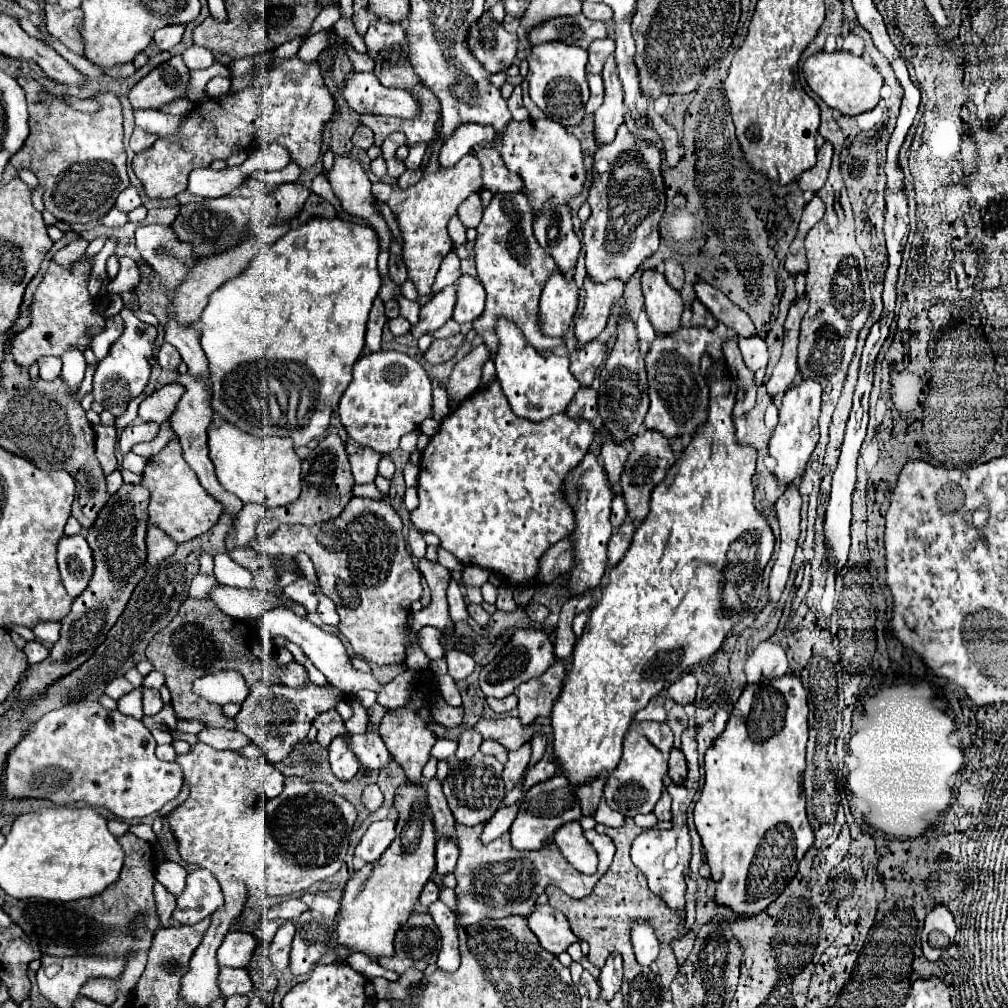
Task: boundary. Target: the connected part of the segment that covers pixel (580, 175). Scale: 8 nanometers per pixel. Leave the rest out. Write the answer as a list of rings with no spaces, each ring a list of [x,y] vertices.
[[[529,119],[529,121],[521,121],[521,123],[519,121],[511,121],[509,127],[507,127],[507,131],[503,133],[501,141],[497,141],[495,145],[501,151],[507,169],[513,171],[513,173],[517,173],[517,175],[521,175],[521,179],[525,183],[525,197],[531,201],[535,215],[543,209],[543,205],[545,205],[545,201],[549,197],[553,197],[555,203],[559,205],[559,203],[567,203],[573,195],[577,195],[581,191],[583,181],[585,181],[583,153],[581,153],[577,137],[571,135],[561,123],[555,123],[551,119],[541,119],[541,121]]]

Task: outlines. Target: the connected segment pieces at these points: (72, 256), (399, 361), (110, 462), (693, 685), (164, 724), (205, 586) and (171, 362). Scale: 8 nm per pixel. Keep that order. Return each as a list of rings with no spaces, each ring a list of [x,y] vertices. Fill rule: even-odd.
[[[79,237],[79,239],[71,241],[69,245],[65,245],[63,249],[59,249],[59,251],[55,253],[55,257],[53,257],[53,259],[55,259],[59,265],[69,267],[71,263],[75,263],[77,259],[81,259],[81,257],[85,255],[87,247],[89,247],[89,241],[87,241],[85,237]]]
[[[377,351],[357,359],[353,379],[339,401],[339,419],[359,445],[389,455],[399,447],[399,439],[415,431],[433,415],[431,379],[421,363],[399,351]]]
[[[97,425],[95,427],[97,439],[95,439],[95,447],[97,447],[97,459],[101,463],[101,469],[105,475],[117,469],[117,459],[115,459],[115,445],[117,445],[117,429],[115,427],[103,427]]]
[[[685,673],[683,677],[679,677],[675,683],[669,685],[667,693],[669,697],[679,703],[679,705],[687,705],[695,701],[695,691],[697,691],[697,679],[691,673]]]
[[[165,705],[157,715],[143,717],[143,725],[147,729],[161,729],[161,731],[173,733],[175,731],[175,725],[177,725],[177,717],[173,713],[173,707],[171,705]]]
[[[195,575],[195,579],[191,581],[191,589],[189,589],[189,597],[199,597],[199,599],[203,599],[203,597],[207,597],[207,593],[215,587],[215,583],[217,583],[217,579],[215,577],[207,577],[207,575]]]
[[[163,343],[163,345],[161,345],[157,359],[159,359],[159,365],[161,365],[163,369],[177,369],[177,365],[181,363],[179,351],[177,351],[175,347],[171,347],[169,343]]]

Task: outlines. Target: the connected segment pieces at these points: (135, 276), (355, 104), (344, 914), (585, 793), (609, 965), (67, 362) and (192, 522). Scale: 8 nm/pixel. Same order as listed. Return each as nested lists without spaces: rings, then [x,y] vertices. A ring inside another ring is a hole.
[[[121,257],[119,259],[121,269],[113,281],[109,281],[107,291],[109,293],[123,293],[123,291],[133,291],[139,283],[139,269],[137,263],[131,257]]]
[[[347,73],[343,97],[349,107],[359,113],[381,113],[393,117],[413,117],[417,113],[417,103],[407,91],[383,87],[373,73]]]
[[[415,785],[401,787],[397,791],[395,807],[399,811],[397,837],[381,855],[381,861],[367,863],[353,873],[345,885],[337,921],[337,943],[351,953],[363,953],[375,961],[395,955],[397,929],[411,917],[413,905],[435,869],[433,817],[427,807],[425,789]]]
[[[599,777],[587,785],[581,785],[581,789],[577,787],[577,797],[581,801],[581,811],[587,817],[595,817],[597,805],[603,797],[603,785],[605,785],[605,777]]]
[[[611,953],[607,957],[605,967],[601,969],[601,979],[599,979],[601,999],[611,1001],[613,995],[621,989],[621,981],[623,981],[623,961],[621,961],[621,955],[619,953]]]
[[[73,349],[69,353],[63,353],[63,371],[61,371],[61,381],[63,385],[67,387],[67,393],[73,393],[81,381],[83,381],[83,375],[85,375],[85,369],[87,369],[87,363],[85,363],[85,357],[81,351]]]
[[[173,439],[159,455],[149,459],[147,469],[143,471],[141,485],[145,485],[151,491],[149,523],[161,527],[175,543],[189,541],[209,531],[223,513],[221,503],[213,501],[209,493],[201,489],[197,475],[193,473],[193,469],[189,469],[189,463],[185,463],[185,457],[181,453],[181,443],[177,439]]]

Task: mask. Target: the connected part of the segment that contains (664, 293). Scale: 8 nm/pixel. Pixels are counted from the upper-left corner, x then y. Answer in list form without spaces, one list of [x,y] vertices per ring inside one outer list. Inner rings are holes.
[[[645,269],[641,275],[645,311],[657,333],[673,333],[679,329],[683,299],[657,269]]]

